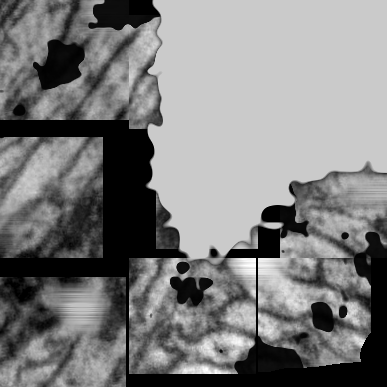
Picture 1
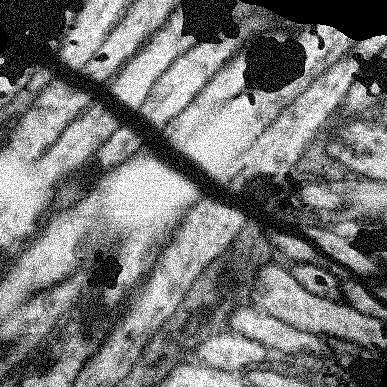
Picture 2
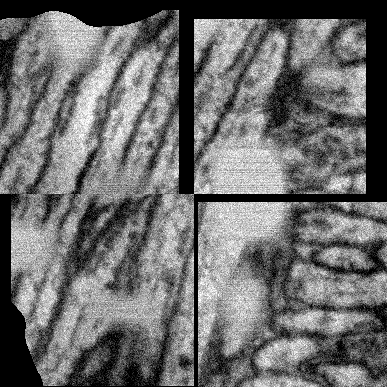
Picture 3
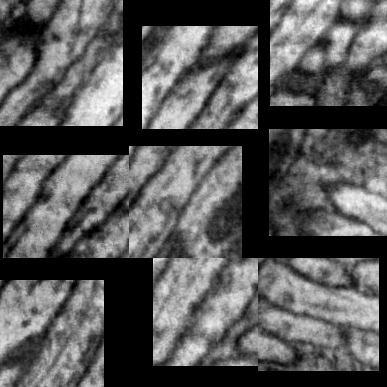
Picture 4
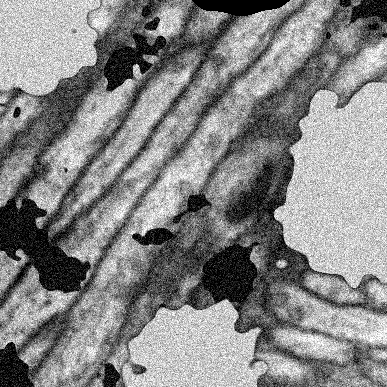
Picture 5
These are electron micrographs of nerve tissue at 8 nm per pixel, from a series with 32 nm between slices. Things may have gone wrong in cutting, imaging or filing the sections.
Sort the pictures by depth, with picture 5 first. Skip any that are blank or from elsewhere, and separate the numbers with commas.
5, 4, 3, 2, 1

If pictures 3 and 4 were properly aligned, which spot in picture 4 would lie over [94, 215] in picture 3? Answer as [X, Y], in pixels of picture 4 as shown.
[83, 214]

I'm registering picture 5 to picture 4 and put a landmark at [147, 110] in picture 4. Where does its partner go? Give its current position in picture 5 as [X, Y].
[134, 84]

